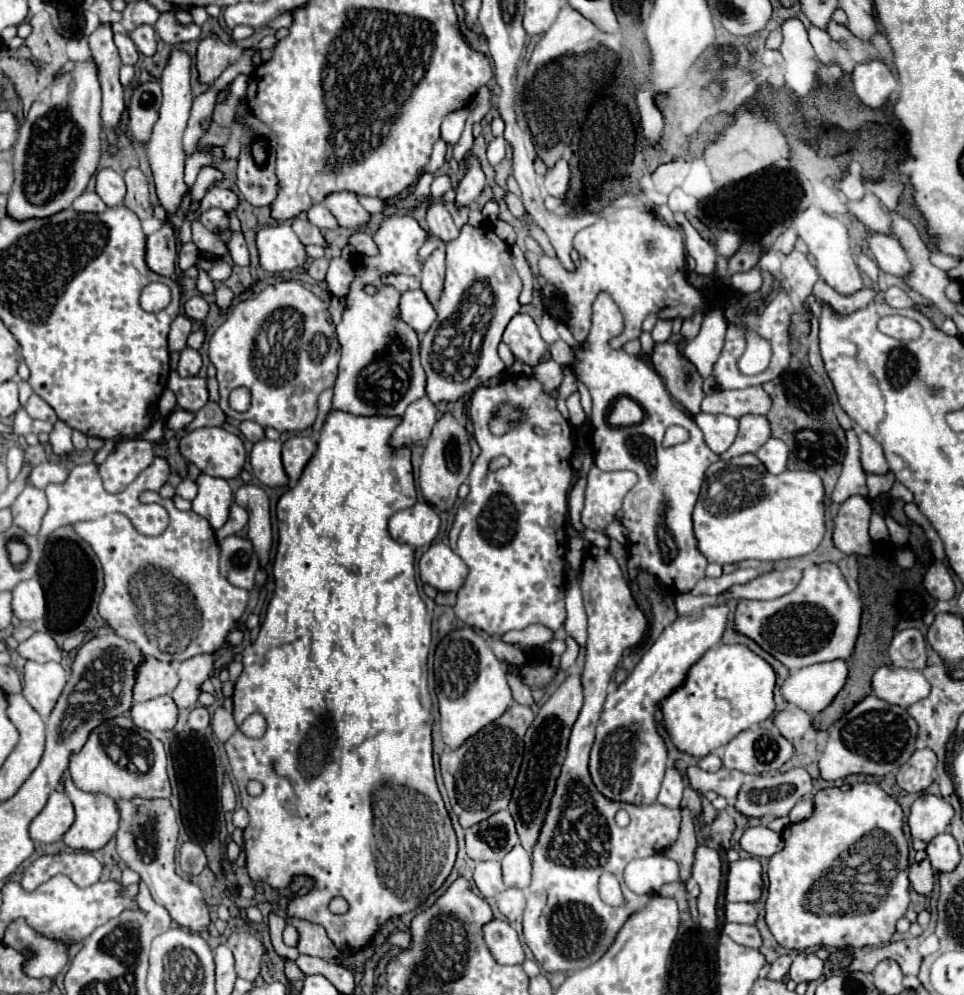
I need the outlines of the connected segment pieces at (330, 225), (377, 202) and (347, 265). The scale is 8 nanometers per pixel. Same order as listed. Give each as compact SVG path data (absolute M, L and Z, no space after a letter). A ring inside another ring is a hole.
M322 203L312 205L306 211L306 215L308 215L308 221L320 229L336 229L338 227L338 221L334 219L334 215L330 215L330 211L326 211L326 207L322 207Z
M358 195L358 199L360 199L360 203L364 205L364 209L368 213L382 213L382 209L386 207L386 203L382 199L378 199L378 197L362 197L362 195Z
M336 257L330 261L328 273L326 273L326 285L328 291L336 297L346 295L346 287L350 285L350 271L352 271L352 263L344 257Z

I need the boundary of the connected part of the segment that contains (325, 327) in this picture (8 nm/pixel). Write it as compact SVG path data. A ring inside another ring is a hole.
M278 281L278 283L274 283L274 285L268 285L262 293L258 293L256 297L252 297L252 299L244 299L244 301L238 301L236 303L236 307L232 305L232 309L230 309L230 313L228 313L228 319L216 329L216 333L212 335L212 339L210 339L210 361L212 361L212 365L218 369L218 385L220 385L220 407L222 407L222 411L228 415L228 417L234 417L234 419L238 419L238 421L254 421L254 423L258 423L258 425L262 425L262 427L274 427L274 429L278 429L278 431L304 431L304 429L308 429L314 421L316 421L316 415L318 415L318 395L324 391L324 389L328 389L328 387L332 387L334 385L334 381L336 381L336 373L338 373L338 339L334 339L334 323L332 323L332 319L330 319L330 315L328 315L328 305L320 299L320 297L316 297L312 291L308 291L302 283L298 283L298 281ZM236 387L246 387L246 389L250 389L250 395L252 395L252 403L250 403L250 409L246 411L246 413L236 413L234 409L230 409L230 405L228 405L228 393L232 391L232 389L236 389Z

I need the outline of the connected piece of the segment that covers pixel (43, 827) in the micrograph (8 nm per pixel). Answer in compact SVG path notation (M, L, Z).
M52 791L46 807L32 819L30 837L38 843L56 843L74 823L74 807L64 791Z

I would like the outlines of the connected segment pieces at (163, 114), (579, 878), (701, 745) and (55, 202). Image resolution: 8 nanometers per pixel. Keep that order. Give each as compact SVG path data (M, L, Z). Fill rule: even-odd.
M174 49L170 51L168 63L164 67L162 73L162 93L164 93L164 103L160 109L160 119L154 125L152 137L148 141L146 153L150 159L150 167L154 173L154 181L156 181L156 191L158 191L158 199L162 203L164 209L168 209L168 215L172 215L176 211L176 207L182 201L182 195L186 193L186 183L184 183L184 151L182 151L182 133L186 129L186 121L190 115L190 107L192 107L192 89L190 89L190 67L192 67L192 59L186 51L182 49Z
M586 549L582 561L582 593L588 613L586 665L582 671L584 707L572 727L566 759L556 779L556 789L550 797L540 837L532 849L534 873L524 909L524 941L546 971L576 971L588 967L606 953L606 947L614 941L626 915L642 907L648 897L630 893L622 883L624 905L606 905L598 895L600 873L610 871L622 881L622 871L630 859L660 853L674 843L680 827L680 809L668 809L660 803L632 805L610 801L592 783L588 755L594 743L594 729L602 713L602 703L606 701L608 685L624 649L640 643L646 629L646 617L636 607L632 591L608 549ZM622 805L630 813L630 825L624 829L614 823L614 815Z
M716 645L690 669L686 683L678 691L674 691L670 699L664 699L664 727L680 751L686 751L694 757L708 755L710 751L716 751L718 747L726 745L738 733L766 721L774 713L774 685L776 671L772 669L772 665L754 651L750 651L746 645Z
M92 59L76 61L72 69L60 71L50 87L50 99L46 103L34 101L24 123L20 125L18 139L14 145L14 185L8 199L8 215L14 219L32 219L32 217L50 217L58 211L64 211L72 201L84 193L90 177L94 175L100 161L100 107L102 107L102 89L98 81L98 67Z

